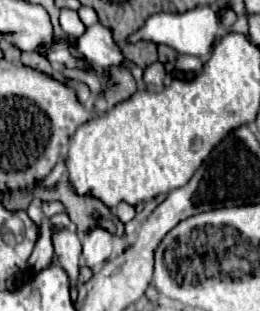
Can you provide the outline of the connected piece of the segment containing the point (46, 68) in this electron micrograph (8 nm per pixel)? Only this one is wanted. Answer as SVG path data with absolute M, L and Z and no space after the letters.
M24 52L24 54L22 54L22 64L30 66L30 68L36 68L36 70L40 70L40 72L46 72L46 74L52 72L50 62L48 62L42 54L38 54L38 52Z

